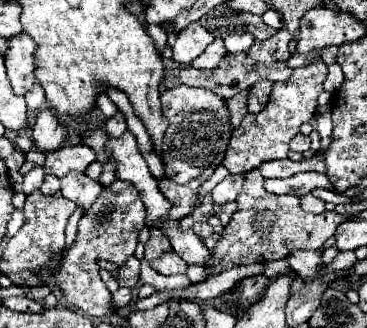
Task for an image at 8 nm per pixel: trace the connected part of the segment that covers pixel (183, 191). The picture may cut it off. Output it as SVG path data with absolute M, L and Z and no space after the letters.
M207 170L207 174L203 174L203 178L199 180L193 180L189 184L175 184L171 178L167 176L161 176L157 178L159 186L161 186L161 192L165 194L165 198L169 198L169 202L173 202L171 210L169 210L169 216L175 218L175 220L181 220L183 216L187 216L193 206L195 206L195 196L197 196L197 188L201 186L201 182L205 182L209 176L213 174L213 170Z

